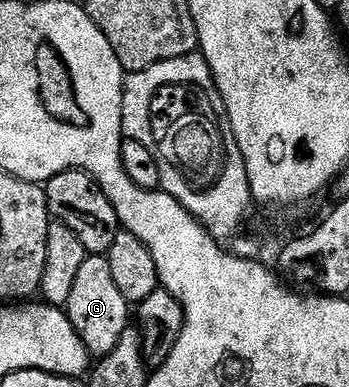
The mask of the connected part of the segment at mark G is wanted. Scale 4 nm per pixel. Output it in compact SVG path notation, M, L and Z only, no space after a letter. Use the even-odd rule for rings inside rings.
M86 256L83 267L79 267L79 275L75 279L75 287L71 290L71 299L67 306L69 321L75 327L79 339L87 347L94 358L106 357L119 343L119 335L131 325L131 306L119 292L115 279L111 276L111 263L108 256Z

